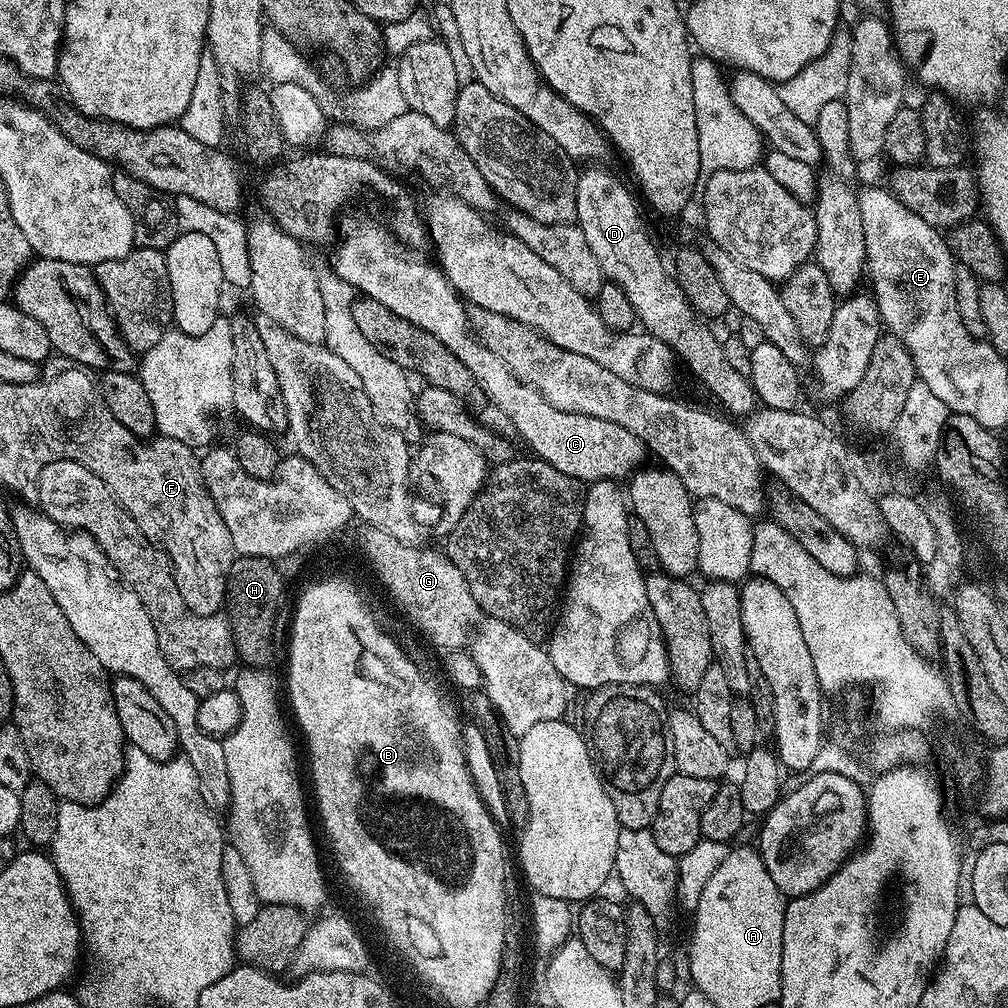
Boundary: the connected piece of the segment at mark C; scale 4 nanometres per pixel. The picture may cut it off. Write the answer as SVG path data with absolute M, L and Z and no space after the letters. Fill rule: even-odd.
M360 220L353 226L349 236L337 246L334 270L338 278L348 280L357 293L363 294L369 300L382 302L382 306L386 306L386 310L394 310L398 318L406 318L414 326L425 328L430 334L434 334L434 338L438 338L438 342L442 342L442 346L446 346L446 350L454 353L474 374L479 391L481 393L484 391L488 395L485 396L487 403L498 406L498 410L502 410L502 414L510 418L515 435L517 437L520 435L544 459L541 461L547 467L554 467L581 482L607 479L619 481L620 476L626 475L627 477L635 473L645 463L645 442L630 430L626 430L626 426L618 426L614 422L608 422L606 418L558 410L550 406L550 402L546 402L546 398L542 398L538 390L534 390L529 384L524 384L519 380L508 369L506 362L502 362L466 327L466 312L464 316L464 308L459 304L461 301L458 299L458 294L449 284L441 269L435 263L427 264L426 261L419 260L416 256L408 256L407 251L409 252L409 249L397 239L391 227L383 228L374 220Z

